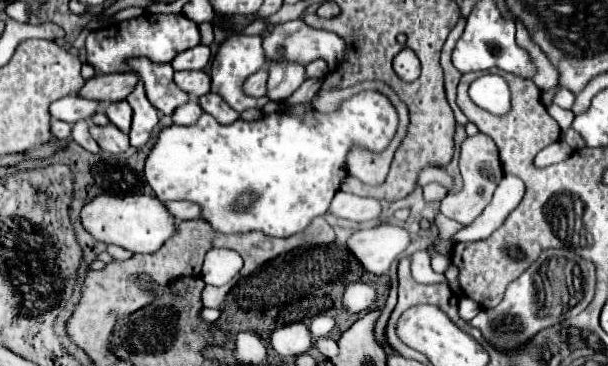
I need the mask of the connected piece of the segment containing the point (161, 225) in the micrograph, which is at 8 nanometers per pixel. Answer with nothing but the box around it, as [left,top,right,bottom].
[81,196,177,254]

